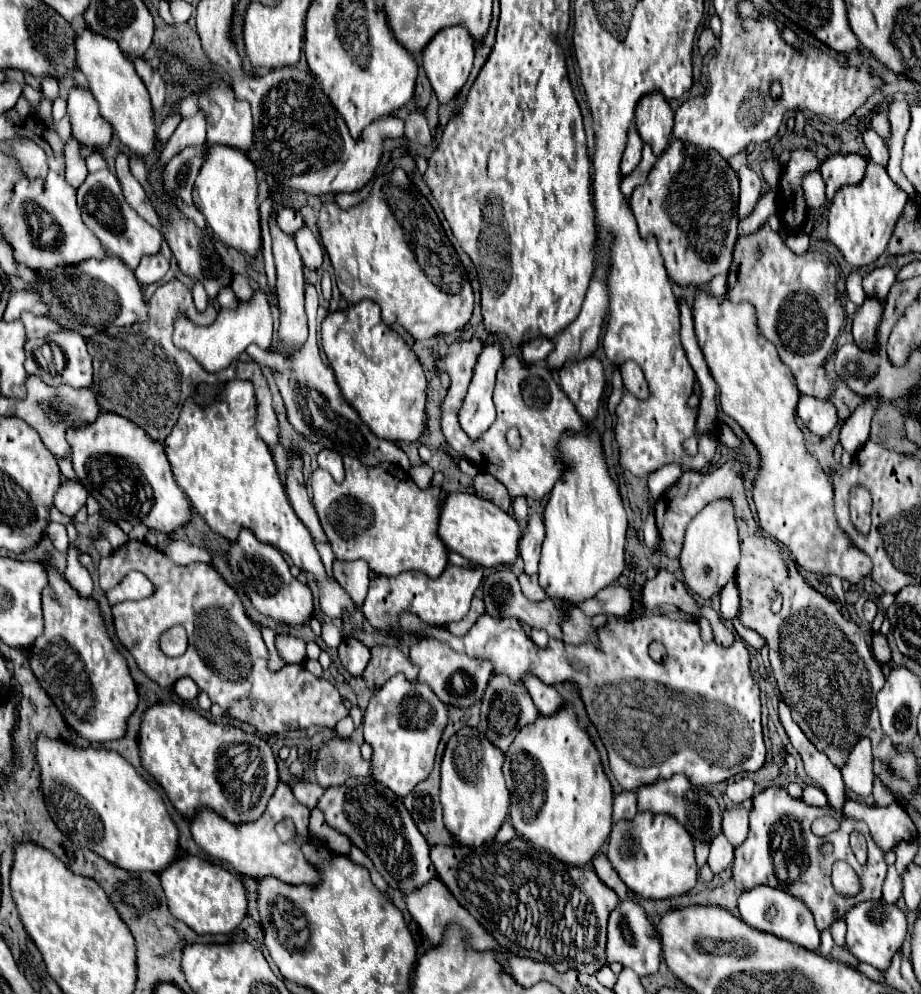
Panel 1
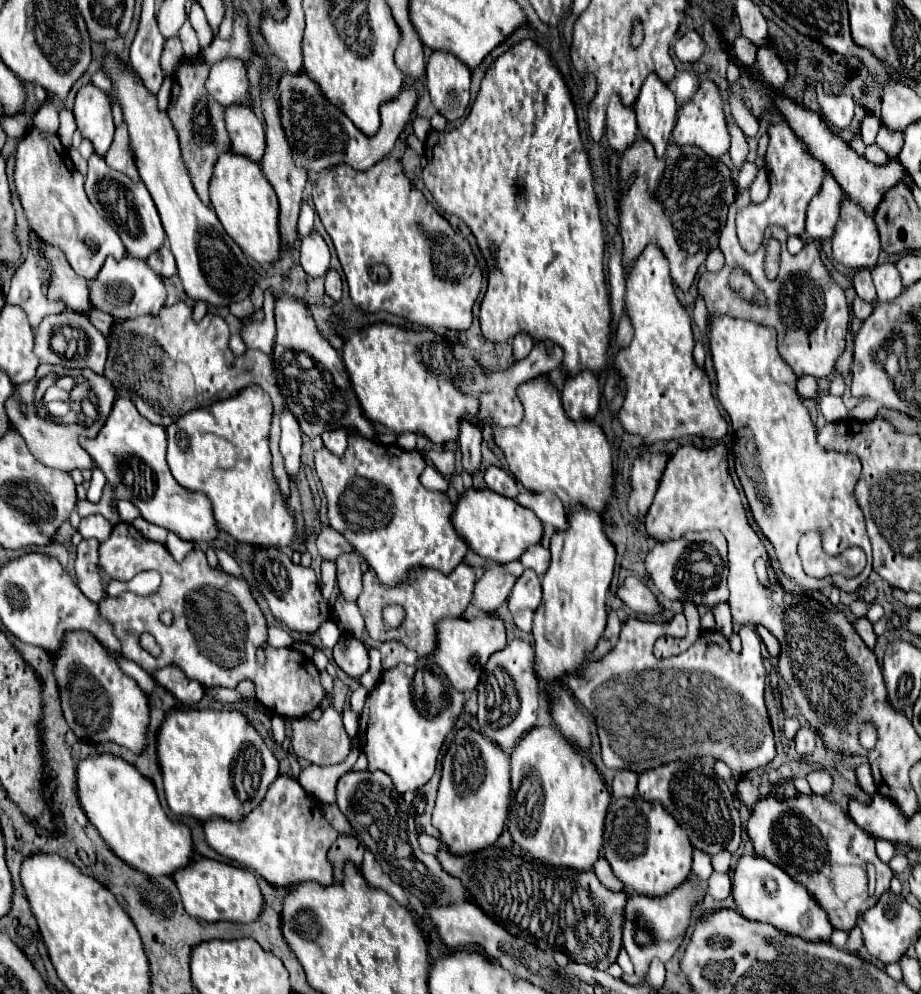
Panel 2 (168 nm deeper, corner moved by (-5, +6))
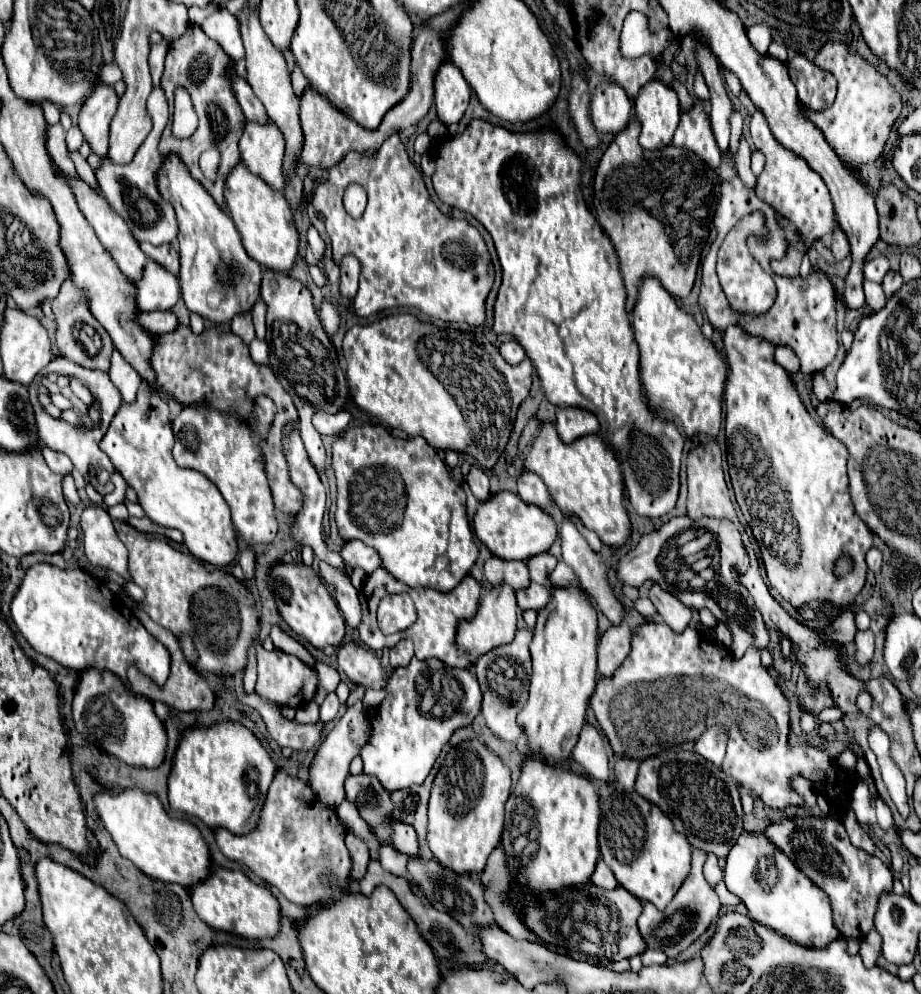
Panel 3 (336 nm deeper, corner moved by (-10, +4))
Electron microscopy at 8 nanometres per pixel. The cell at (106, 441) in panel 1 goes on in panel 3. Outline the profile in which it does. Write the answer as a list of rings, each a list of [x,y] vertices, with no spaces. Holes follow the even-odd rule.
[[[146,385],[140,387],[134,403],[124,403],[120,407],[100,441],[102,451],[110,457],[116,471],[136,489],[138,503],[144,507],[146,515],[164,527],[182,531],[184,543],[196,559],[226,567],[238,555],[238,535],[230,521],[230,509],[220,491],[200,471],[174,463],[172,445],[174,437],[168,401],[154,395]]]

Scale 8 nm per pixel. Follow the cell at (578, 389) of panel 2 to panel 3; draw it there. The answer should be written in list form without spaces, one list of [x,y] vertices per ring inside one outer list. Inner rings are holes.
[[[564,407],[562,411],[556,411],[556,431],[558,437],[564,443],[572,443],[584,435],[598,433],[598,419],[590,411],[578,409],[578,407]]]

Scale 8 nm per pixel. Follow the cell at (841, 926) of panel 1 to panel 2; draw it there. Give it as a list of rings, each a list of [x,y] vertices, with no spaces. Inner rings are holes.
[[[851,929],[849,931],[849,935],[847,935],[847,945],[845,945],[845,949],[849,951],[849,953],[857,953],[857,949],[863,945],[863,941],[861,941],[861,931],[859,929]]]

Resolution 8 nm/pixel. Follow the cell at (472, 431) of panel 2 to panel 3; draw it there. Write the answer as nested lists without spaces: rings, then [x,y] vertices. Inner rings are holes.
[[[472,467],[470,469],[470,473],[466,477],[466,483],[468,483],[472,495],[478,501],[486,501],[490,497],[490,493],[488,493],[488,477],[486,477],[486,473],[480,467]]]

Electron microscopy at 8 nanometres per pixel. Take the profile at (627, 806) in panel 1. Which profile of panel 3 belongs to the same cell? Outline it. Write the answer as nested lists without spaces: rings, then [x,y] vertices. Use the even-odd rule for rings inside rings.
[[[620,757],[614,763],[614,775],[616,775],[616,779],[620,781],[620,785],[626,791],[634,791],[634,781],[636,781],[636,775],[638,775],[638,765],[640,765],[638,759],[626,759],[626,757]]]

